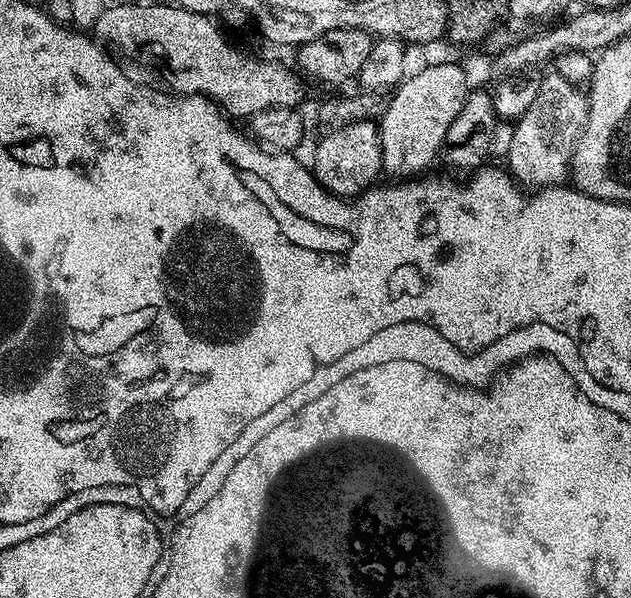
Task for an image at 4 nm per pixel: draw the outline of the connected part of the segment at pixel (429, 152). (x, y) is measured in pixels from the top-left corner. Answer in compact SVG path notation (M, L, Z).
M432 64L429 68L424 68L421 72L416 72L411 76L412 73L391 93L392 101L389 102L384 117L378 120L382 142L383 171L387 175L389 172L392 175L389 177L392 178L416 178L431 169L428 167L435 162L436 156L438 160L441 155L444 139L450 130L450 122L458 118L458 110L462 110L470 91L467 74L456 64Z

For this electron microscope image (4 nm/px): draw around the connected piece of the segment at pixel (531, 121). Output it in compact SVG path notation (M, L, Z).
M559 74L544 76L538 86L538 98L515 121L508 140L507 171L517 184L528 190L555 188L570 176L572 149L580 140L584 123L588 120L588 98L577 85Z

